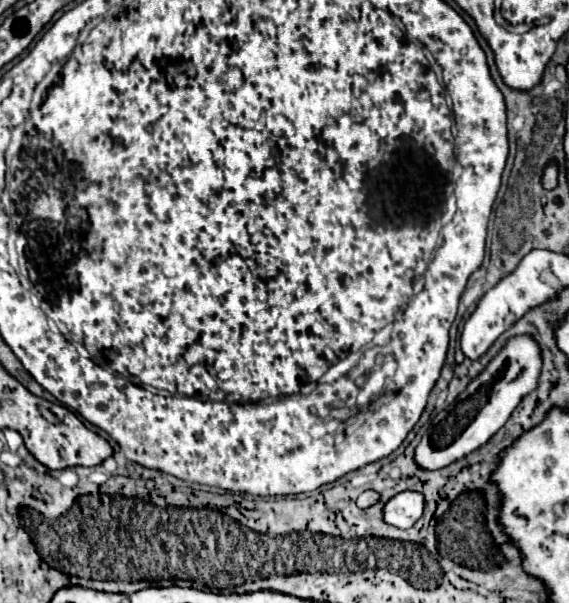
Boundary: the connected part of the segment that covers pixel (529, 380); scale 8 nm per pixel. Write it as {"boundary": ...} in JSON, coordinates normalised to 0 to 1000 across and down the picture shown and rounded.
{"boundary":[[[931,557],[900,561],[854,607],[854,614],[822,637],[805,663],[763,690],[756,710],[731,740],[731,769],[742,779],[773,779],[851,740],[889,703],[917,657],[942,643],[949,610],[953,597],[946,570]]]}

